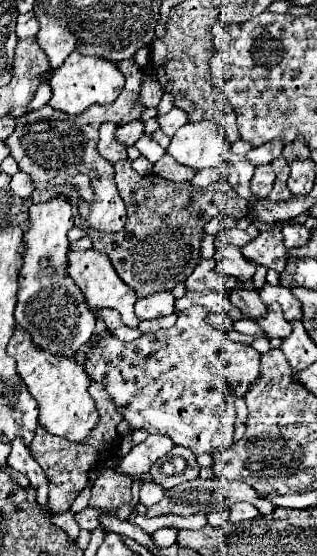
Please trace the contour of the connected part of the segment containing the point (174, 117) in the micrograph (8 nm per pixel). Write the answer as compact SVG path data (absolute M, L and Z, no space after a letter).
M173 107L169 113L157 117L157 121L159 121L159 125L161 125L161 131L163 131L165 135L173 137L175 131L177 131L181 125L185 125L189 119L187 119L187 113L185 113L185 111L179 111L177 107Z

